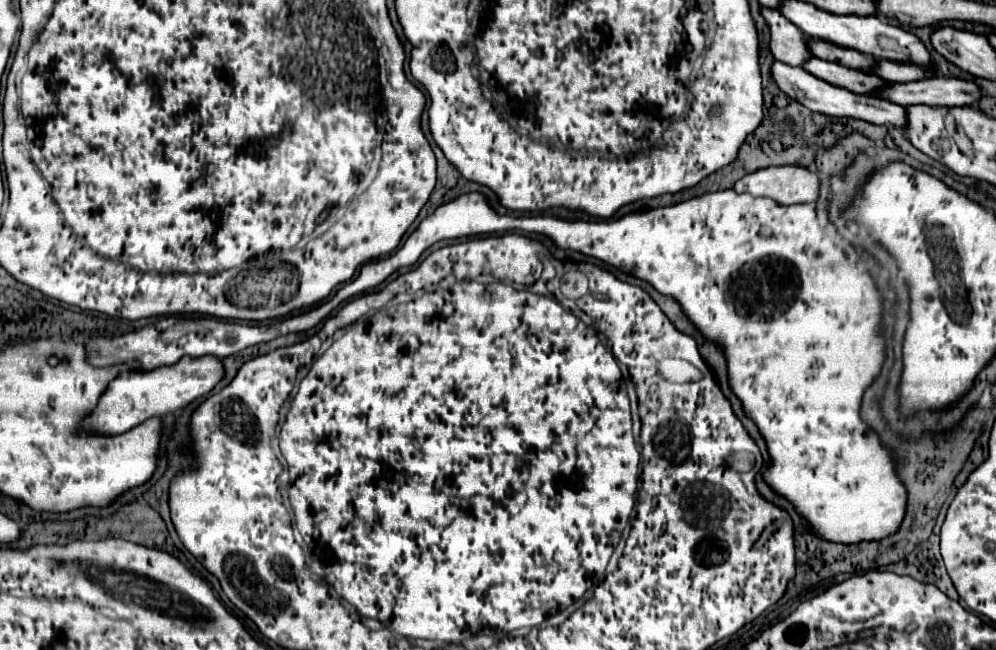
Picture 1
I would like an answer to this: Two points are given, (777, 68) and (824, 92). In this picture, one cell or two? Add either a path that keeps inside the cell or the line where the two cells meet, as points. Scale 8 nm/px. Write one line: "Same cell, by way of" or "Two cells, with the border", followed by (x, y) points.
Same cell, by way of (801, 79)

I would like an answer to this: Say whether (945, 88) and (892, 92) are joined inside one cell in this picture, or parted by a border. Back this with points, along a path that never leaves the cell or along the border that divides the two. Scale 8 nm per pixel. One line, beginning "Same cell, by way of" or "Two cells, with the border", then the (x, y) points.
Same cell, by way of (907, 88)

